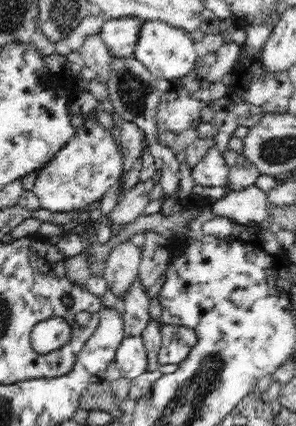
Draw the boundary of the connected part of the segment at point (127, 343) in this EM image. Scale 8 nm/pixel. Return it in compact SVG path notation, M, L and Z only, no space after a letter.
M140 335L125 336L116 348L114 363L122 377L133 379L145 372L147 352Z

